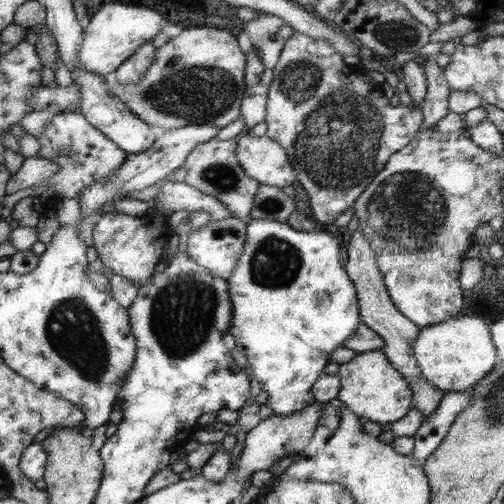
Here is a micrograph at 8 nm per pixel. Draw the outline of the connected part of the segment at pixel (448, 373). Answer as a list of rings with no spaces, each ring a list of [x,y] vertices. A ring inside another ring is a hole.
[[[461,314],[430,327],[422,327],[413,351],[422,377],[445,393],[468,391],[500,362],[490,335],[490,326],[478,316]]]

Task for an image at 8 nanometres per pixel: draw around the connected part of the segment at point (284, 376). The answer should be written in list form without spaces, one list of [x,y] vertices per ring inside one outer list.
[[[251,219],[246,221],[247,235],[244,243],[244,252],[240,260],[236,263],[235,271],[228,278],[228,294],[232,306],[232,317],[230,318],[230,327],[228,334],[234,337],[236,347],[243,350],[248,359],[249,375],[252,375],[261,383],[264,391],[268,392],[266,405],[272,408],[274,414],[288,416],[311,404],[318,403],[311,393],[311,388],[318,378],[325,374],[325,367],[329,364],[330,356],[334,350],[345,345],[346,340],[354,335],[356,328],[360,326],[360,312],[358,308],[355,284],[344,270],[344,264],[340,260],[340,237],[334,236],[330,231],[311,230],[302,232],[292,228],[287,222],[278,222],[268,219]]]

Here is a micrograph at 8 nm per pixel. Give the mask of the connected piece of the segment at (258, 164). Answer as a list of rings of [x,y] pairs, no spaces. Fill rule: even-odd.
[[[247,134],[237,141],[237,157],[243,171],[261,185],[284,188],[297,180],[286,151],[267,135]]]

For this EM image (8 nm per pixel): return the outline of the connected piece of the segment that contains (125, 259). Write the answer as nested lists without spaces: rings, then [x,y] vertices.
[[[112,211],[103,214],[93,226],[93,246],[99,259],[110,274],[125,276],[137,287],[152,278],[156,266],[164,260],[165,248],[174,231],[170,228],[169,218],[152,211],[142,216]]]

